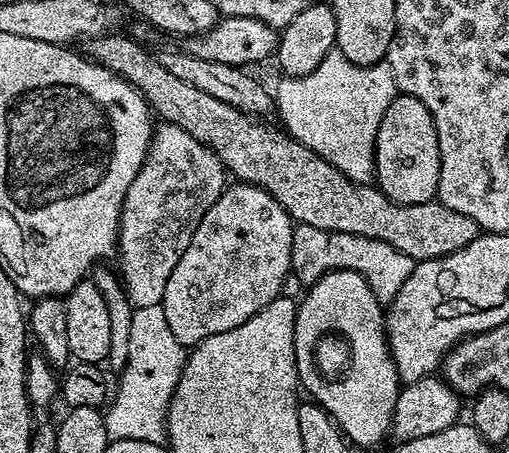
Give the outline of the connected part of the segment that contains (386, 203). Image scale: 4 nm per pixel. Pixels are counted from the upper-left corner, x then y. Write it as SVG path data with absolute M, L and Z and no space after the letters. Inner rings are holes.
M105 32L98 38L87 39L87 57L139 90L149 107L159 117L161 114L164 122L174 123L190 132L194 140L209 146L225 171L231 177L233 174L233 179L270 192L270 196L282 204L293 223L382 240L412 257L415 263L458 252L482 233L480 225L470 220L470 216L462 216L462 212L446 208L446 204L439 200L403 206L390 200L375 185L350 180L283 129L275 130L264 123L267 121L244 114L230 104L222 104L222 100L178 80L178 76L162 68L159 57L152 55L151 58L137 39L127 33L112 33Z

